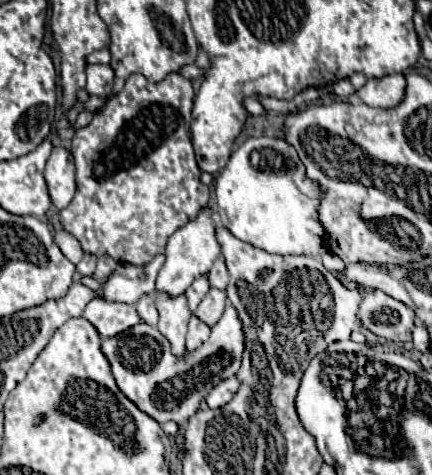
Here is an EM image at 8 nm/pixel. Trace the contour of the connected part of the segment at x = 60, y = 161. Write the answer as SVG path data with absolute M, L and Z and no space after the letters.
M54 148L52 156L46 162L44 178L48 184L50 200L52 204L62 210L70 204L76 192L76 180L74 180L74 158L64 148Z

